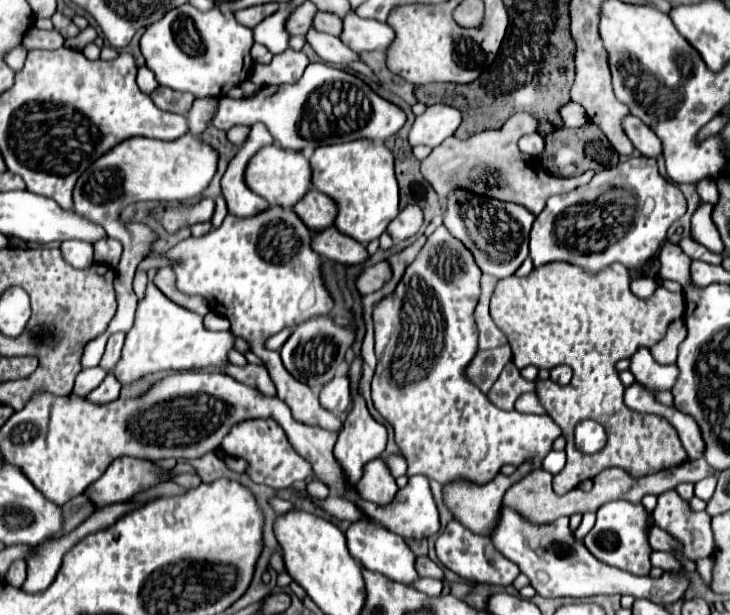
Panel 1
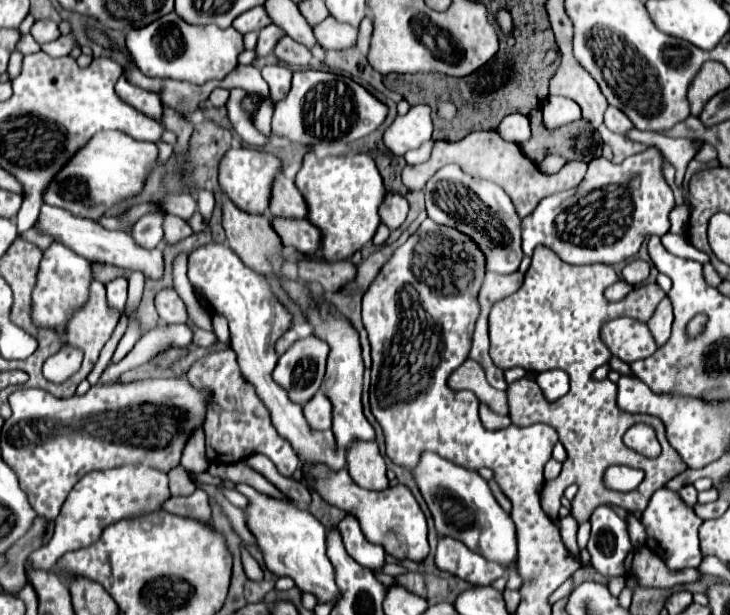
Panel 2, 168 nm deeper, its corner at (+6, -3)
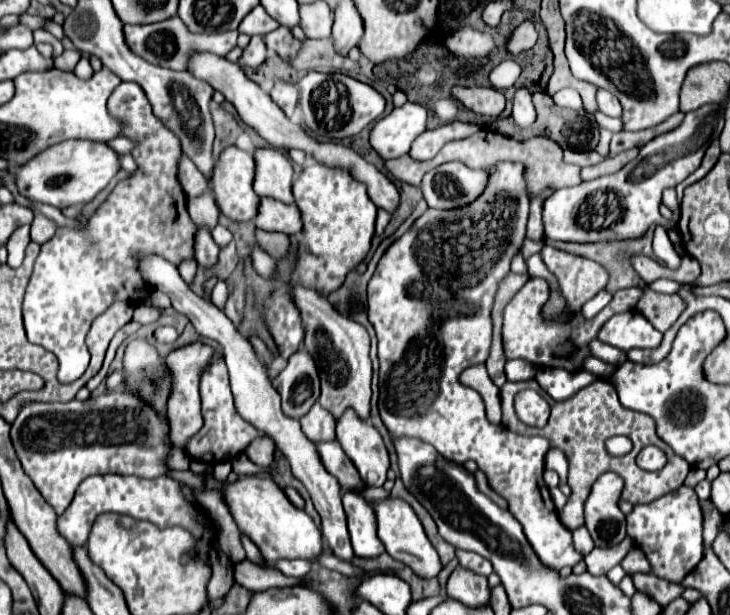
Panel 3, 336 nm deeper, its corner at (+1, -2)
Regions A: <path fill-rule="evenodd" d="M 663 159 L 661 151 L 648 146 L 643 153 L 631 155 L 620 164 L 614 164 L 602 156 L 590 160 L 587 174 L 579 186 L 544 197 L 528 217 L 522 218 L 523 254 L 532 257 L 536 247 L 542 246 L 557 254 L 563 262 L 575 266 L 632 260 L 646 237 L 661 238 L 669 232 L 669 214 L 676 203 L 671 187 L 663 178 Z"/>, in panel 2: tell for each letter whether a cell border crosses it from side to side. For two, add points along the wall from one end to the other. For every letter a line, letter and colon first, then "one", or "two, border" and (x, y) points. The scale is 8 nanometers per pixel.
A: one

